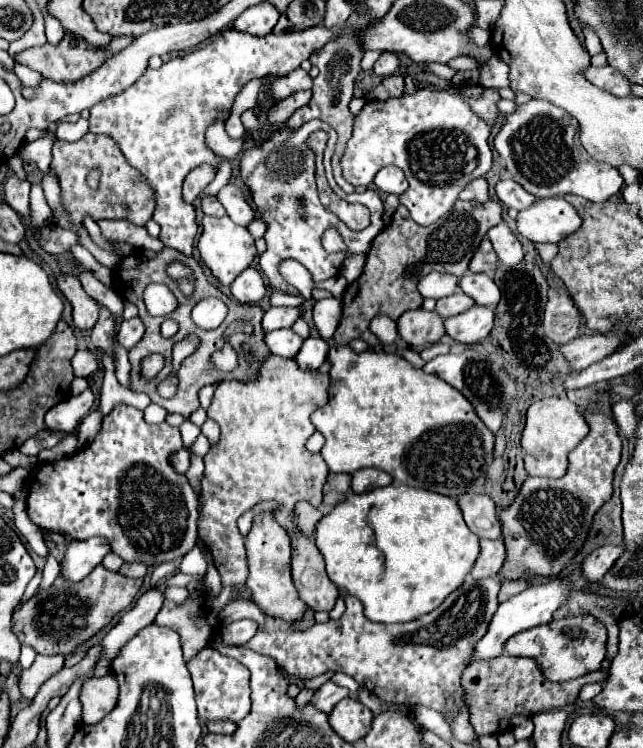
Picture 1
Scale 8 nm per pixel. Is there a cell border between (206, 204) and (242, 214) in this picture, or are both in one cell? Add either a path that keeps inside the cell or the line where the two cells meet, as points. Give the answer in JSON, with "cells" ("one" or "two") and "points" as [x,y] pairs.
{"cells":"two","points":[[216,196],[216,198],[219,200],[219,203],[221,203],[221,205],[225,207],[225,211],[227,211],[226,216]]}

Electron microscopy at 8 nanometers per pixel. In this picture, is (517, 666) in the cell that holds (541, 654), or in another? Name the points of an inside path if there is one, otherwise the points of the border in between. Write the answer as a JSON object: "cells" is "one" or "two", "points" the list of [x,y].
{"cells":"two","points":[[504,652],[513,657],[526,657],[533,660],[549,681],[570,681],[593,671]]}

